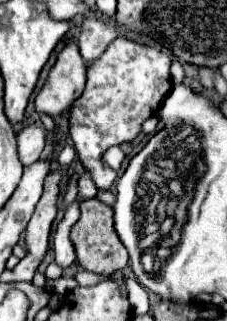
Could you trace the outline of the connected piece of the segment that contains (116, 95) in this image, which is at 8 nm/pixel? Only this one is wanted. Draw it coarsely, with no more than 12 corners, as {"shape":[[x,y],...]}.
{"shape":[[121,37],[89,67],[71,139],[97,189],[173,85],[171,57]]}

